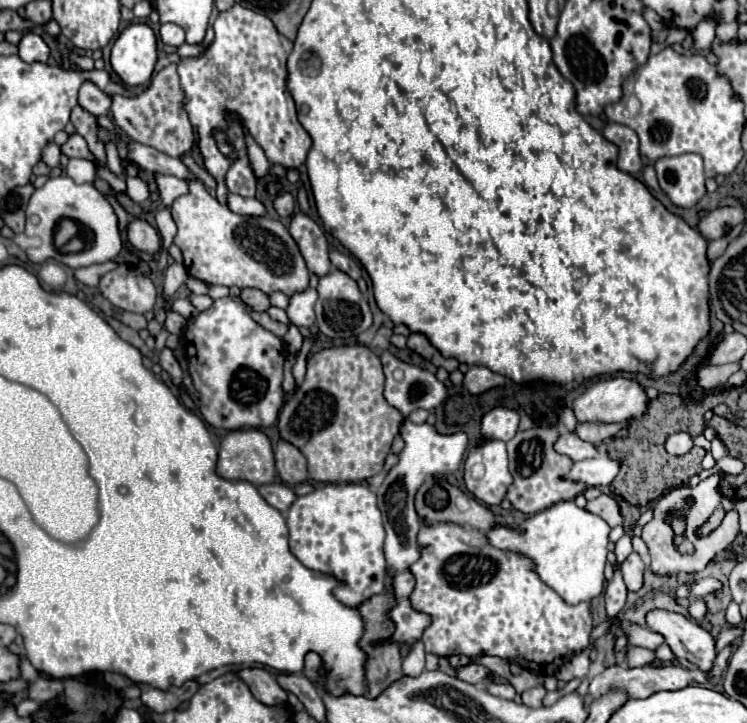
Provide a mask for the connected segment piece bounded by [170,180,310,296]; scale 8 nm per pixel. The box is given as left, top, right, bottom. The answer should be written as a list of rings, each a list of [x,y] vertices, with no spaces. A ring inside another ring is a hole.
[[[188,180],[188,194],[176,198],[176,202],[172,202],[170,214],[176,222],[176,236],[174,236],[174,244],[182,250],[184,256],[184,266],[188,270],[190,276],[202,280],[208,286],[238,286],[238,288],[258,288],[266,294],[272,292],[284,292],[286,296],[292,296],[300,290],[308,288],[310,282],[310,272],[304,264],[304,258],[294,242],[294,238],[290,236],[290,232],[286,230],[284,224],[280,224],[278,220],[270,218],[270,216],[240,216],[230,212],[224,204],[220,204],[216,198],[212,198],[208,194],[208,190],[204,188],[202,182],[198,180]]]

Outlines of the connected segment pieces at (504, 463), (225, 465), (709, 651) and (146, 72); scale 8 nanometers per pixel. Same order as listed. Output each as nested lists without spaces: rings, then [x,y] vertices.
[[[496,438],[480,440],[464,462],[466,488],[484,504],[498,506],[512,484],[506,444]]]
[[[260,430],[230,432],[220,444],[218,474],[226,480],[270,484],[276,476],[270,440]]]
[[[652,610],[646,616],[648,628],[660,632],[666,638],[666,644],[672,648],[676,658],[684,658],[696,664],[704,674],[708,674],[716,660],[716,638],[692,624],[688,618],[668,610]]]
[[[130,24],[116,38],[110,54],[112,70],[132,88],[150,80],[156,60],[156,36],[148,24]]]

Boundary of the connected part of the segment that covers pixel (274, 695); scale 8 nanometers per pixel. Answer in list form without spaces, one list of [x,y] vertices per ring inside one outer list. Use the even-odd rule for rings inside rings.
[[[244,668],[238,676],[250,686],[256,700],[264,702],[266,706],[286,704],[286,692],[278,686],[274,676],[264,668]]]

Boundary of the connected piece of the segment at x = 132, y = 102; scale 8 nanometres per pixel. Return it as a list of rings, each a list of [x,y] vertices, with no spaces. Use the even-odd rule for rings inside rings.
[[[170,64],[164,70],[160,70],[150,80],[150,86],[146,86],[142,92],[138,92],[136,98],[128,98],[122,94],[110,94],[110,98],[112,98],[110,114],[114,118],[114,124],[124,134],[128,134],[132,140],[146,144],[146,146],[152,146],[158,152],[174,156],[174,158],[180,158],[184,154],[192,154],[196,134],[190,126],[188,114],[182,110],[184,92],[180,90],[180,78],[176,72],[176,64]]]

